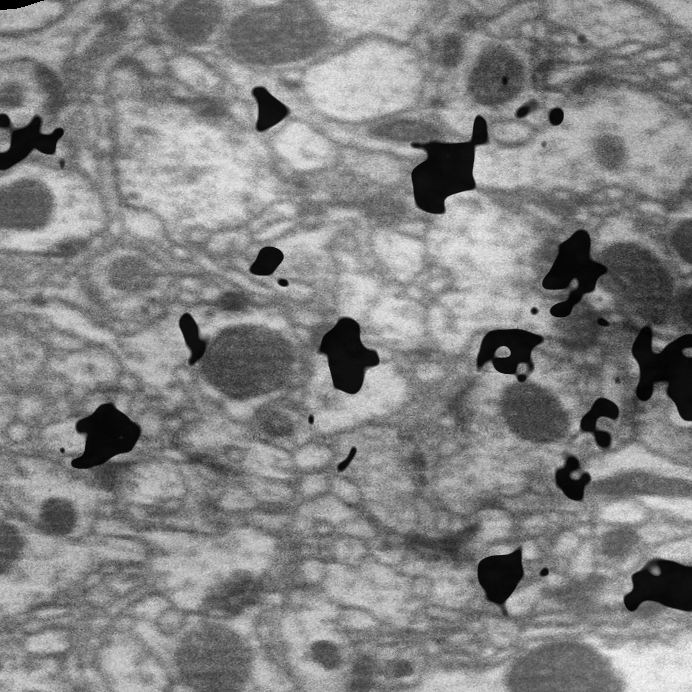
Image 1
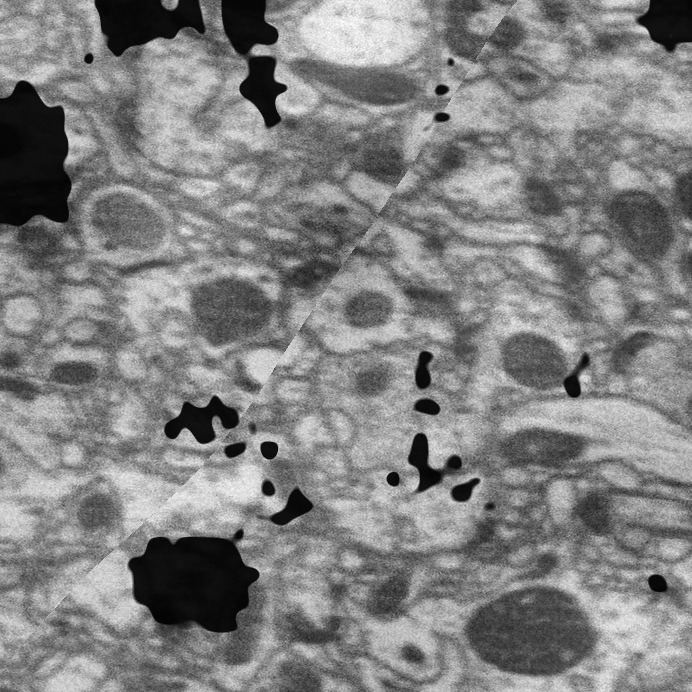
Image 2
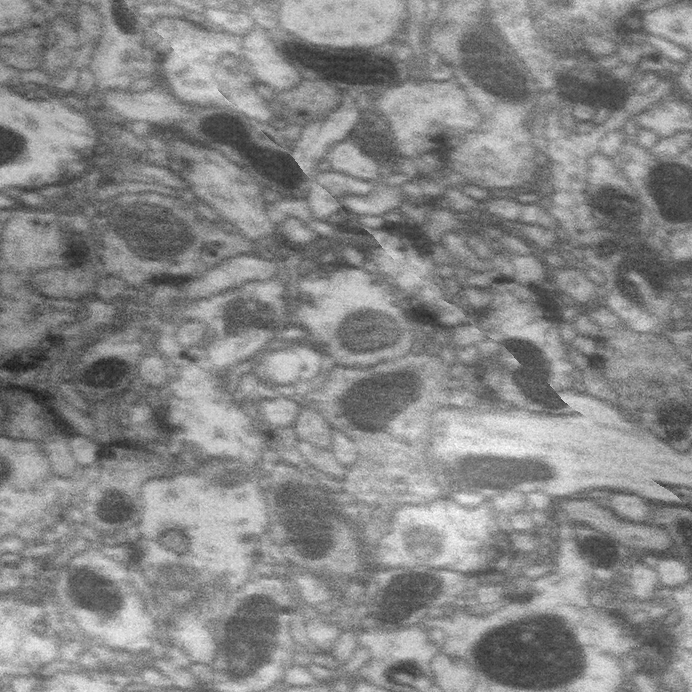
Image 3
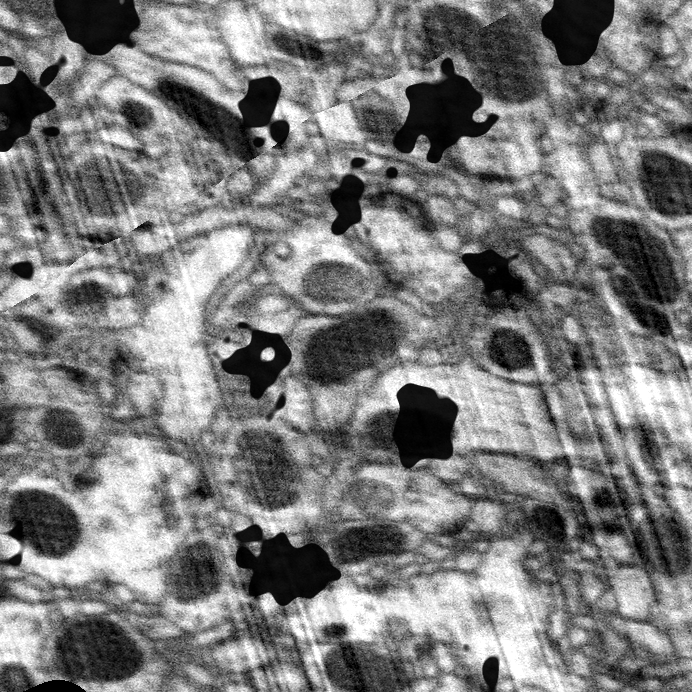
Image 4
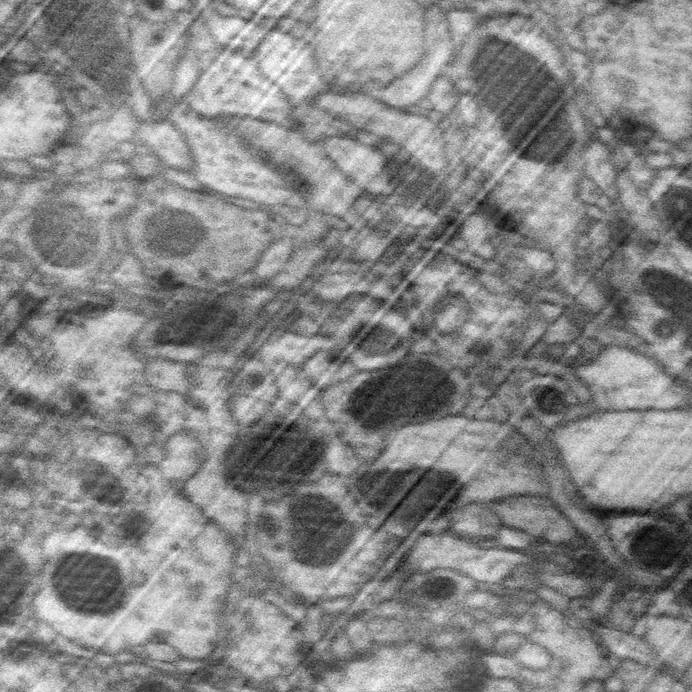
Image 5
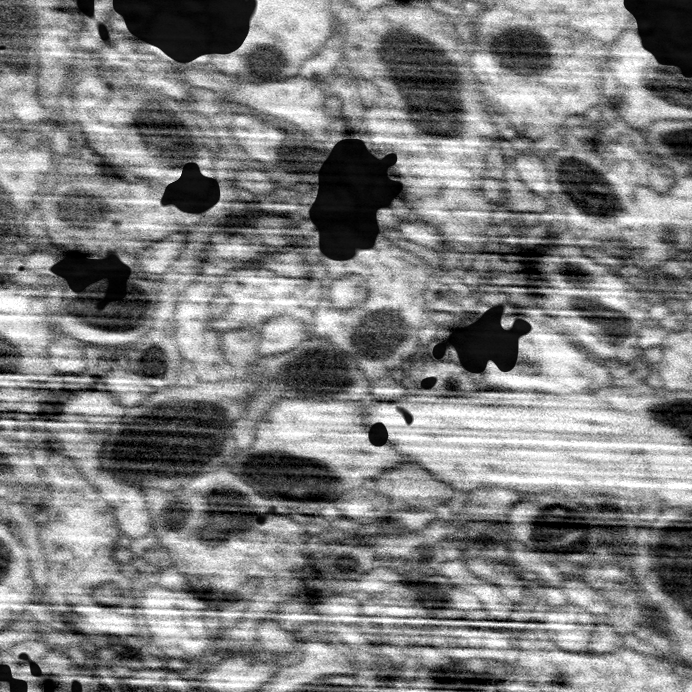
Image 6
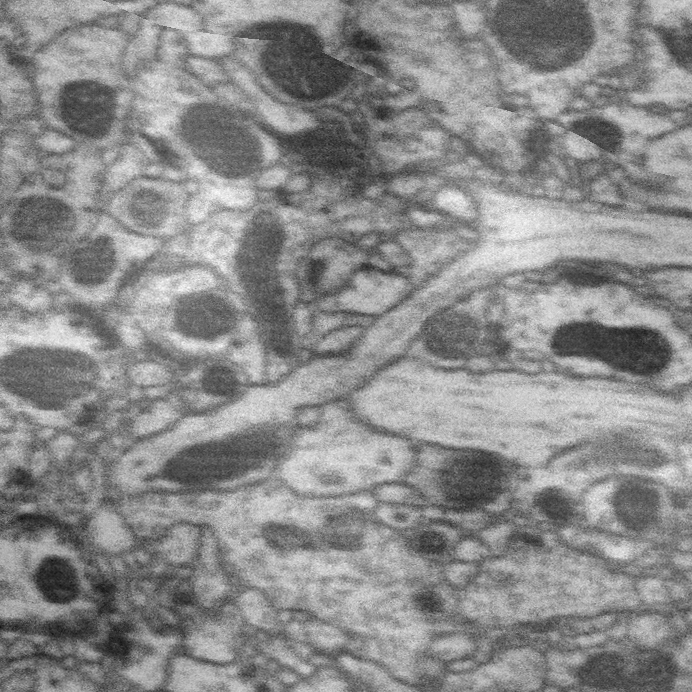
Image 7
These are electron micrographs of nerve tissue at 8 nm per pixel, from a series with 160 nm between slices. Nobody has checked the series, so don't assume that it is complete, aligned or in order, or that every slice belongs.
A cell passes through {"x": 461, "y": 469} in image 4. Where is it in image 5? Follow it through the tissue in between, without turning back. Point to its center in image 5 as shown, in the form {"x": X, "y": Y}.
{"x": 475, "y": 523}

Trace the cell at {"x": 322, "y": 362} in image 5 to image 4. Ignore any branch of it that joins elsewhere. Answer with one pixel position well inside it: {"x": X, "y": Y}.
{"x": 276, "y": 327}

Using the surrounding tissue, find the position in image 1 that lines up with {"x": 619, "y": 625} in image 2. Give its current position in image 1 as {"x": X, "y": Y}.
{"x": 639, "y": 672}

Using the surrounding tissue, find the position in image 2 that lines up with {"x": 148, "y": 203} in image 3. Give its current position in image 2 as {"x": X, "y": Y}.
{"x": 128, "y": 202}

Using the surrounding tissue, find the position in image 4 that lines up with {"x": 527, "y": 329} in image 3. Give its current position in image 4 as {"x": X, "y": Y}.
{"x": 517, "y": 315}

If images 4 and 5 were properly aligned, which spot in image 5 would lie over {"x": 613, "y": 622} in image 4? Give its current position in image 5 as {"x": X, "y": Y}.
{"x": 662, "y": 670}

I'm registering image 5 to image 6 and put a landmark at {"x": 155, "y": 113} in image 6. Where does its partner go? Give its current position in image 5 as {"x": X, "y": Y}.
{"x": 249, "y": 133}

